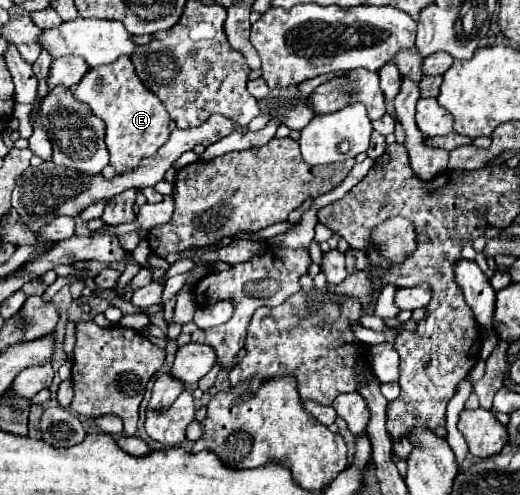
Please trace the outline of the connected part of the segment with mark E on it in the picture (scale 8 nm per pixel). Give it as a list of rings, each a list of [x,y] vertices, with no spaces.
[[[119,56],[111,64],[91,68],[75,88],[75,98],[89,104],[91,112],[105,122],[105,142],[117,174],[137,168],[139,162],[147,156],[153,156],[169,136],[167,126],[171,118],[167,116],[167,110],[163,104],[159,104],[159,98],[153,92],[147,92],[127,56]]]

